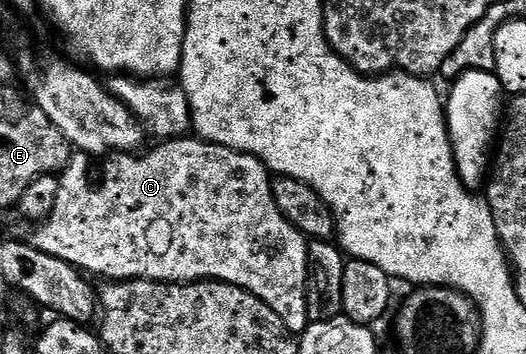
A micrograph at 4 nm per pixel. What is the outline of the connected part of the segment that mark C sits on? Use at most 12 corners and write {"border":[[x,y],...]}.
{"border":[[74,152],[31,244],[110,281],[222,281],[294,335],[309,241],[249,153]]}

